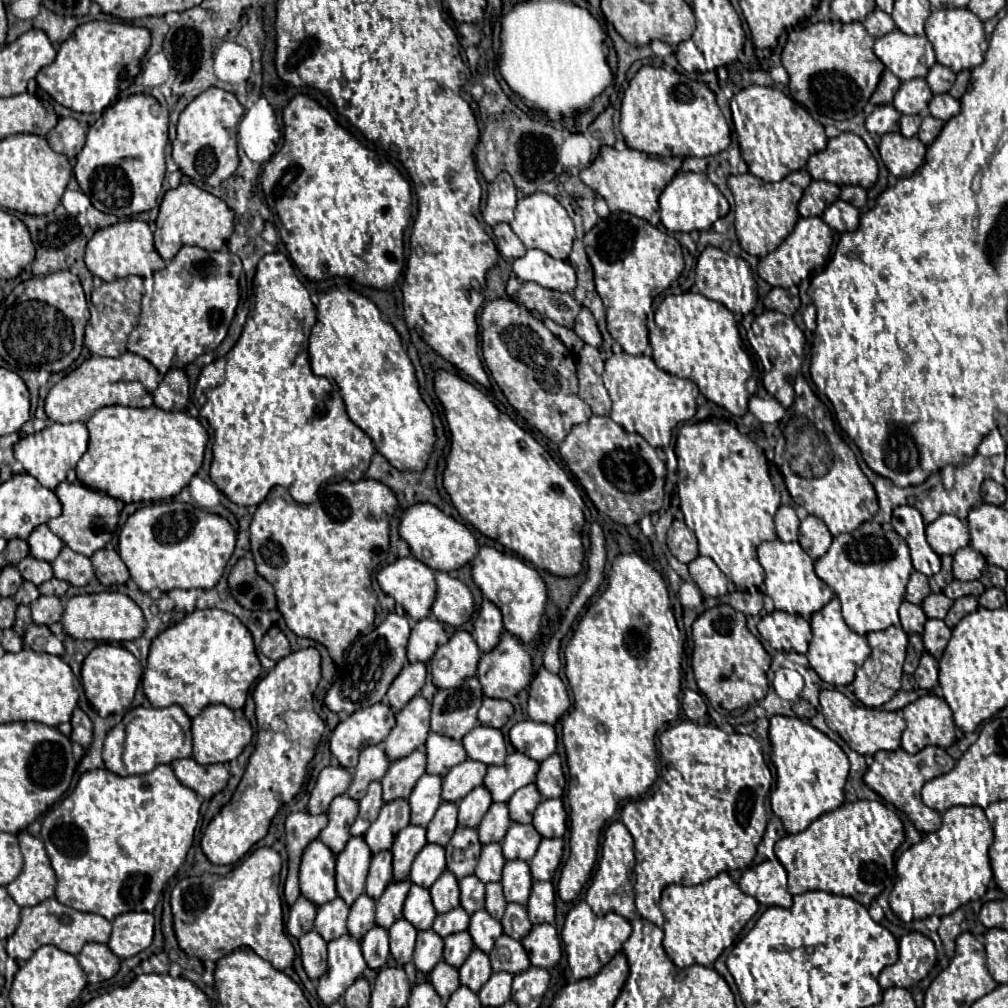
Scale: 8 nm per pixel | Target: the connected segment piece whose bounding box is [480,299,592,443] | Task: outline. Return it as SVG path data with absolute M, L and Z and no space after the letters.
M494 299L486 303L480 315L482 355L492 379L498 383L508 403L554 443L562 443L574 425L592 417L590 407L578 397L576 359L564 343L532 317L526 307L510 299Z

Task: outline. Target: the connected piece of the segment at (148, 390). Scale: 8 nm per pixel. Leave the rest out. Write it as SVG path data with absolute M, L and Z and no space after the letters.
M126 351L116 359L90 357L80 367L62 377L46 397L46 415L54 423L86 423L96 409L106 405L128 405L128 407L152 407L152 393L160 385L162 375L156 367L140 355Z

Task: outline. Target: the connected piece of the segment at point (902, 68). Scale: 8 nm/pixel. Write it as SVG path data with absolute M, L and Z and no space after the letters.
M894 29L892 33L876 39L874 53L886 65L886 69L890 69L900 81L910 81L910 79L916 79L916 77L926 77L928 69L936 63L934 49L932 49L932 45L930 45L930 41L926 37L904 35L898 29Z

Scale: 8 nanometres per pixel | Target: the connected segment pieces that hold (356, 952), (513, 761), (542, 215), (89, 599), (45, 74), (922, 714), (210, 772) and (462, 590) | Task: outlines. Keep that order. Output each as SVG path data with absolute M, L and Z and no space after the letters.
M350 933L328 943L328 971L318 979L318 995L324 1005L338 1001L366 967L360 941Z
M514 751L506 757L504 765L490 765L484 777L484 785L490 789L494 801L510 801L516 789L536 779L540 763L526 753Z
M532 193L526 195L518 201L516 207L516 217L510 223L512 231L520 237L520 241L524 243L526 249L540 249L544 253L548 253L550 257L562 259L566 261L570 251L572 251L572 241L574 241L574 223L568 217L566 209L548 193Z
M102 591L94 595L76 595L72 597L62 615L64 633L74 639L94 639L94 641L134 641L144 631L144 615L140 607L126 595L116 591Z
M108 21L84 23L60 45L54 63L40 69L36 81L56 103L80 113L100 113L118 99L120 91L134 83L148 47L150 33L144 27Z
M924 695L902 709L906 731L902 747L914 755L928 745L948 749L956 741L956 727L948 703L936 695Z
M192 757L172 761L172 769L178 781L190 789L194 789L200 797L210 799L218 791L222 791L228 783L228 769L224 765L198 765Z
M436 571L436 599L432 603L432 615L452 627L460 627L474 613L474 599L470 589L456 577L444 571Z

